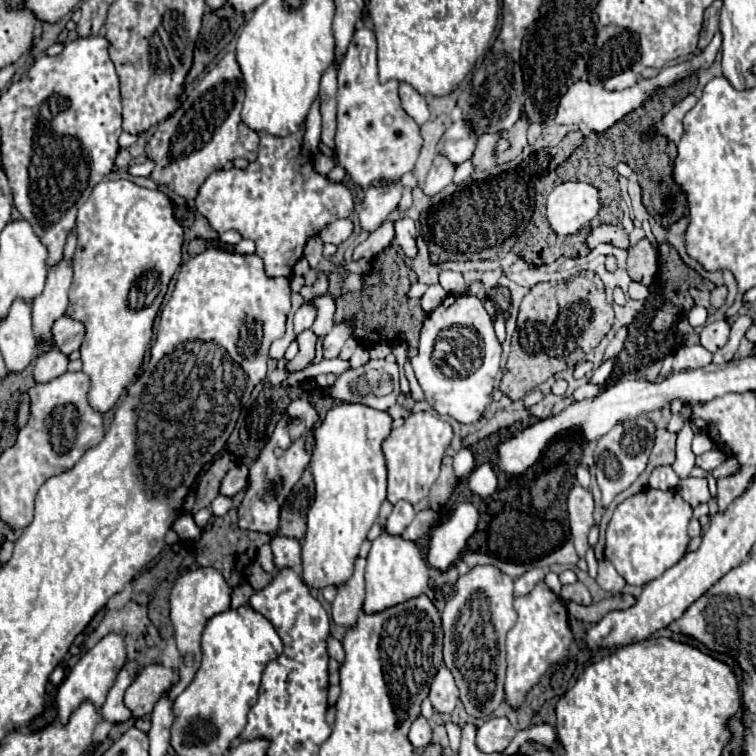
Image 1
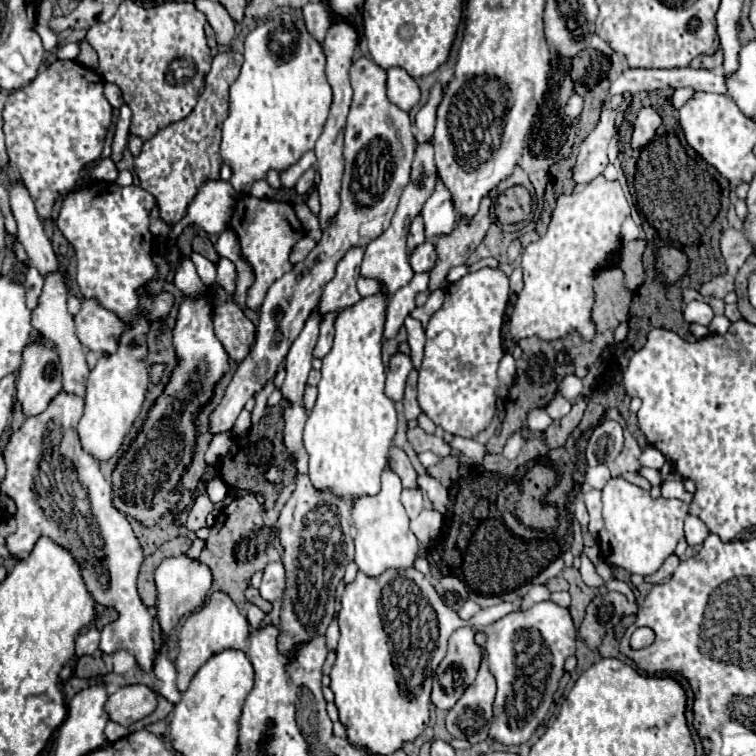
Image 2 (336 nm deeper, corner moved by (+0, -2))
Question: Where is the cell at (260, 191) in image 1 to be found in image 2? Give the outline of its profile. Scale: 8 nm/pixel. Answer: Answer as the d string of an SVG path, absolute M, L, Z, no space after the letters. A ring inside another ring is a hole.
M242 195L232 207L230 229L238 235L238 241L242 245L242 257L252 265L252 269L256 273L256 281L248 289L246 307L252 311L258 311L268 287L276 279L280 279L286 271L290 271L292 265L288 261L288 255L290 255L292 247L298 243L298 239L304 237L304 227L292 205L288 205L284 201Z

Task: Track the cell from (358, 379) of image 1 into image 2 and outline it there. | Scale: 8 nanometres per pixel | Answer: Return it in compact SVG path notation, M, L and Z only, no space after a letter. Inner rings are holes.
M396 353L390 359L388 377L386 377L386 395L392 401L402 401L402 397L404 397L404 383L406 383L406 377L408 377L410 369L412 369L412 361L410 361L408 355Z

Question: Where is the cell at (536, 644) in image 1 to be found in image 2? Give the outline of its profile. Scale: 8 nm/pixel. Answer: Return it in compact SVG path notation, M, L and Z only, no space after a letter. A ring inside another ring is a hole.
M542 601L526 611L508 613L488 625L486 631L490 673L498 683L490 737L504 745L520 745L530 739L548 713L558 681L564 675L564 661L576 651L576 627L568 609L554 601ZM536 631L542 637L540 645L544 649L536 649Z

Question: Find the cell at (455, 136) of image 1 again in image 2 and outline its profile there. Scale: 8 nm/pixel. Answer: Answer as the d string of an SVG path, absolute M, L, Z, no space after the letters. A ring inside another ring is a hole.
M440 177L436 181L432 195L424 203L422 217L424 217L428 239L450 233L454 229L456 221L458 221L458 213L456 213L456 207L454 207L452 193L448 191L448 187L442 183Z

